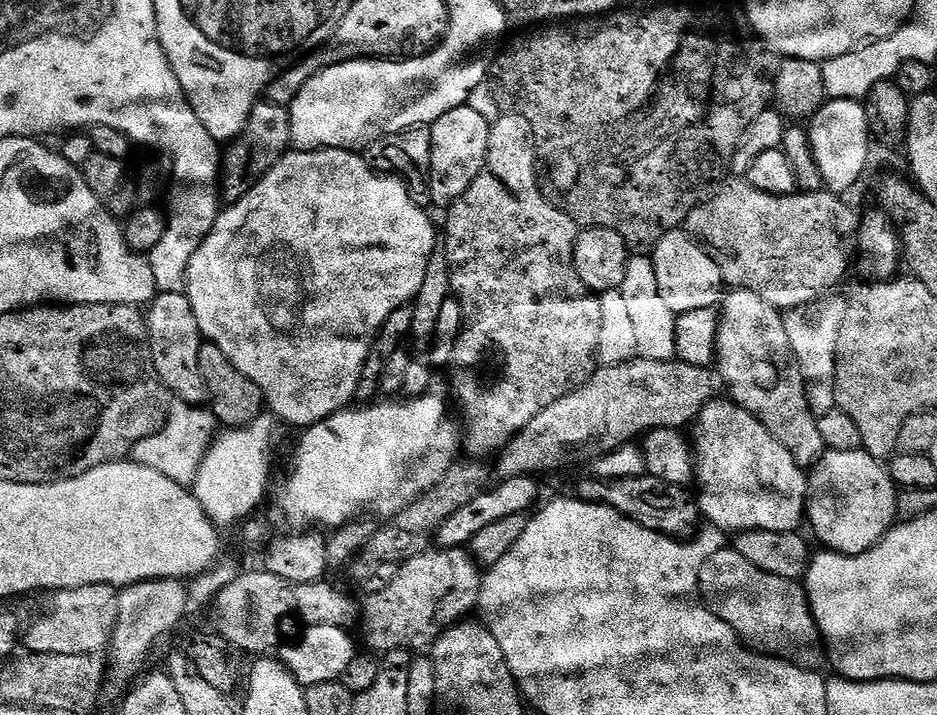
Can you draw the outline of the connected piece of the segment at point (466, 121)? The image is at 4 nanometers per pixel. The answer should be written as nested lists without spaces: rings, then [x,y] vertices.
[[[467,106],[455,108],[442,118],[438,118],[430,126],[432,133],[432,149],[430,150],[430,190],[432,204],[440,207],[441,210],[451,208],[466,190],[478,178],[482,166],[486,162],[488,153],[488,139],[490,138],[490,122],[482,118],[482,114],[470,110]]]

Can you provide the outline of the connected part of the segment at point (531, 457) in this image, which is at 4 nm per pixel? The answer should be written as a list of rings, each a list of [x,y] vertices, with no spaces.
[[[637,358],[621,364],[606,364],[597,367],[595,374],[578,390],[558,398],[554,406],[546,406],[530,426],[522,429],[504,447],[494,464],[497,481],[519,476],[539,477],[539,472],[556,472],[571,464],[593,462],[623,444],[631,444],[637,438],[652,432],[655,428],[687,429],[700,417],[701,410],[725,391],[726,385],[715,367],[690,366],[681,360],[646,360]]]

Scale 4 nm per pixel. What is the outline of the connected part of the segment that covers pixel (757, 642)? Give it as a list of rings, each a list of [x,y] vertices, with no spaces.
[[[725,546],[718,554],[710,554],[700,568],[700,594],[708,609],[731,626],[753,652],[774,656],[811,672],[826,664],[824,638],[803,583],[766,574],[766,570],[746,562],[735,547]]]

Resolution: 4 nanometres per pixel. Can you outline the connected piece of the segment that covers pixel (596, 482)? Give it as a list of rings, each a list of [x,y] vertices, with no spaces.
[[[587,474],[576,484],[575,499],[585,504],[605,504],[648,530],[672,539],[685,540],[696,535],[702,522],[699,501],[687,492],[683,485],[663,482],[662,479],[647,474],[616,480],[604,480],[602,477]]]

